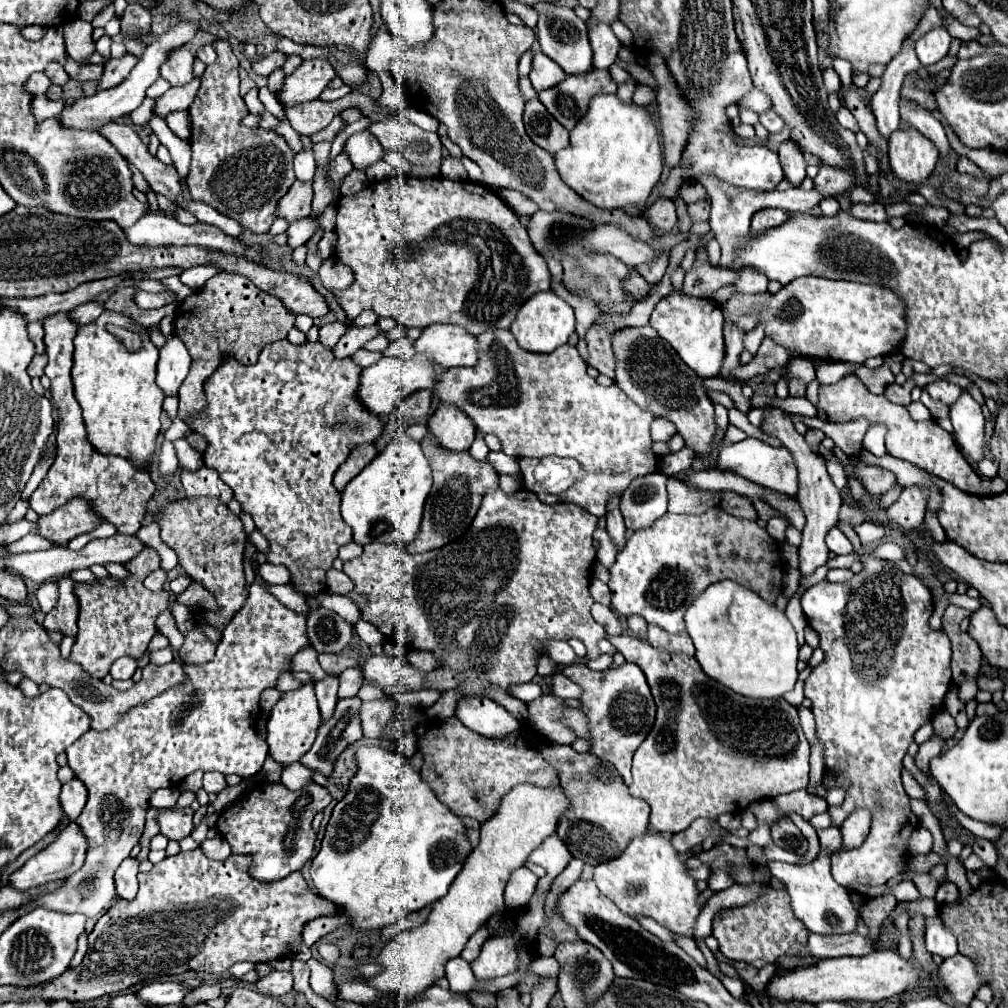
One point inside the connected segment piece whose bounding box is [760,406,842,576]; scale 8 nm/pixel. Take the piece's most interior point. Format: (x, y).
(819, 499)

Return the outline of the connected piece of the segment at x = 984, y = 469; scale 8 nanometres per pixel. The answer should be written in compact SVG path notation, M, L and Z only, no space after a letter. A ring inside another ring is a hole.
M984 460L984 462L978 462L978 472L980 472L980 476L984 476L984 478L994 478L996 476L996 472L998 472L998 464L994 462L994 460Z

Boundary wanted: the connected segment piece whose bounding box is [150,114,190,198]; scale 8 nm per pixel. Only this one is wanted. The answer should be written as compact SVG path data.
M152 114L150 118L150 128L156 132L160 144L164 144L170 150L172 156L172 164L180 174L180 186L182 186L182 194L186 194L186 198L190 198L188 194L188 182L186 176L190 172L190 144L186 140L180 140L166 124L164 116Z

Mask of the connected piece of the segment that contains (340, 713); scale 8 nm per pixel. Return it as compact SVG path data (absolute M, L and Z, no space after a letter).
M358 696L340 698L334 710L334 716L326 722L326 726L320 726L318 738L312 750L308 750L308 754L302 756L300 762L328 776L332 772L332 764L336 756L348 744L362 738L362 724L358 718L360 706L362 706L362 700Z

